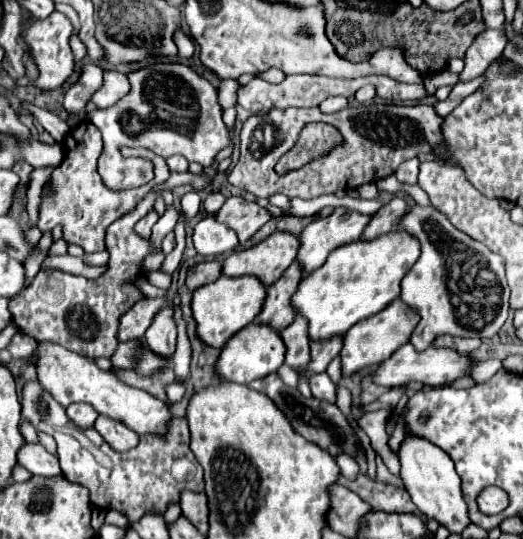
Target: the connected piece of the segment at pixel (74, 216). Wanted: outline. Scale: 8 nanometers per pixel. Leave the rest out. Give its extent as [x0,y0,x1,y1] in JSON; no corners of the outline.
[37,119,171,253]

